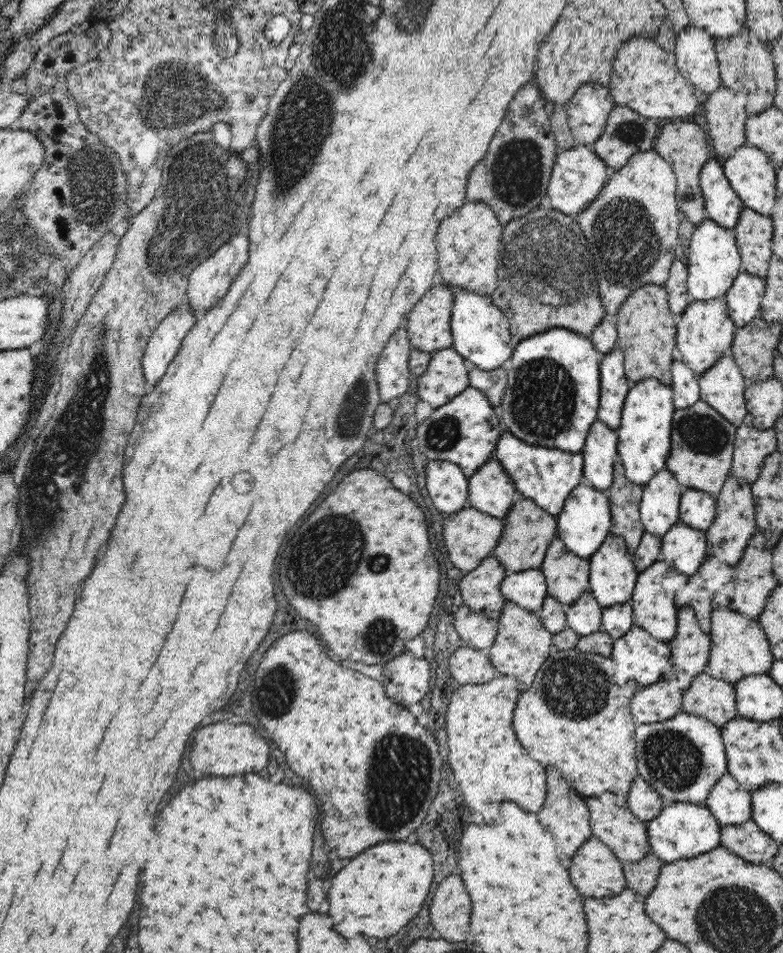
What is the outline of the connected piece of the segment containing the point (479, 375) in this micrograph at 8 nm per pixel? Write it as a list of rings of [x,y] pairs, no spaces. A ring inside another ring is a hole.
[[[502,366],[487,371],[472,367],[469,372],[470,387],[481,390],[492,406],[501,404],[507,387],[507,369]]]

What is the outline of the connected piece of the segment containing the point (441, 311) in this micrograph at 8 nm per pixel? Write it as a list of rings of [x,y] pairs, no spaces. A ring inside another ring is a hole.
[[[440,280],[416,303],[404,325],[414,349],[433,353],[453,346],[451,331],[454,291]]]

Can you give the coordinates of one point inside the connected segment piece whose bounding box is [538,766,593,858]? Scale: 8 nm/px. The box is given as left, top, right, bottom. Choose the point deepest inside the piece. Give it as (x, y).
(566, 815)

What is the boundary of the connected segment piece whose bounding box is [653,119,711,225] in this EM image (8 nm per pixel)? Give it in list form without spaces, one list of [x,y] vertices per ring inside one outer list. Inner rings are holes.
[[[692,119],[671,120],[666,123],[655,138],[654,151],[673,168],[677,179],[677,191],[675,192],[676,204],[681,216],[695,225],[702,224],[708,219],[702,188],[700,187],[700,174],[702,167],[710,161],[709,140],[700,126]]]

